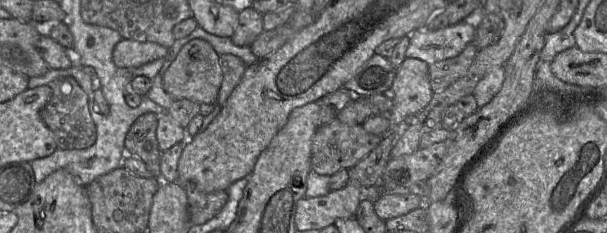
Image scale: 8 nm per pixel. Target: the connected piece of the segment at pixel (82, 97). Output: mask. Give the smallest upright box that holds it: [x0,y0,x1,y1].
[40,77,97,150]

